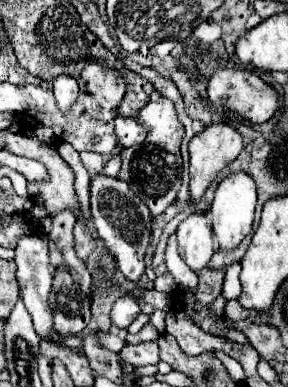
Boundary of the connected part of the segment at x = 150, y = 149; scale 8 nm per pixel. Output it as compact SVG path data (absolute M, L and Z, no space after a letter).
M163 96L151 98L147 102L147 106L139 112L137 122L147 128L147 138L141 146L131 146L131 148L121 150L123 168L121 168L119 178L125 180L133 188L133 192L137 192L141 196L141 200L145 200L151 214L157 216L169 204L175 202L175 196L181 186L183 162L181 162L179 146L181 146L181 138L185 134L185 128L177 118L177 110L175 110L173 100L163 98Z

